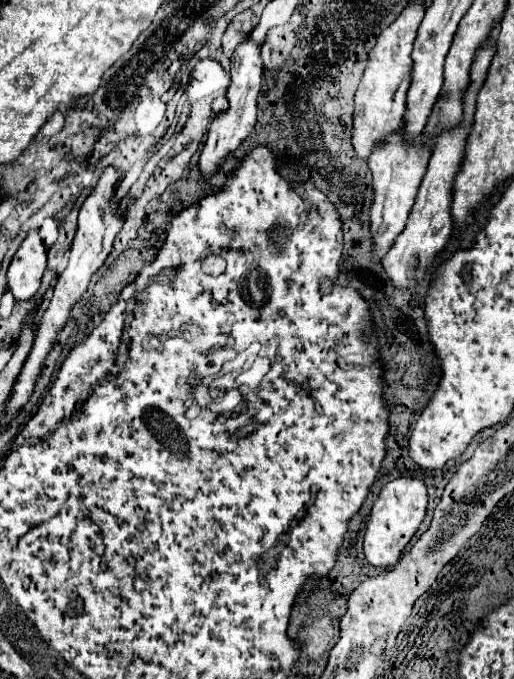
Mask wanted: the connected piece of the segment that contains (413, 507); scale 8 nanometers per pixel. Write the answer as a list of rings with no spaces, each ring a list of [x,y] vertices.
[[[412,476],[396,478],[382,488],[376,504],[372,506],[366,524],[366,534],[364,534],[364,554],[374,568],[388,570],[400,560],[402,550],[418,532],[426,516],[426,506],[428,506],[428,492],[426,492],[426,484],[420,478],[412,478]]]

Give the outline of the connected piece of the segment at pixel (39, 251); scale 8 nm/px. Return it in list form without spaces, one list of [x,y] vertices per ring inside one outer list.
[[[34,230],[22,242],[8,268],[8,290],[16,302],[26,302],[40,290],[44,268],[46,248]]]

